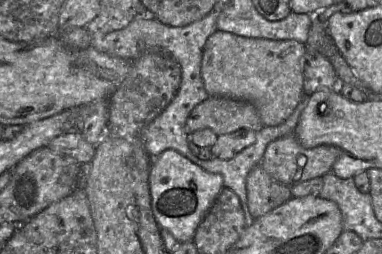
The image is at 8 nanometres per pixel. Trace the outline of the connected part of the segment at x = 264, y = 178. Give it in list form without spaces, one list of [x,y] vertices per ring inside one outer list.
[[[259,164],[246,178],[247,203],[254,219],[271,212],[292,198],[291,187],[270,176]]]

